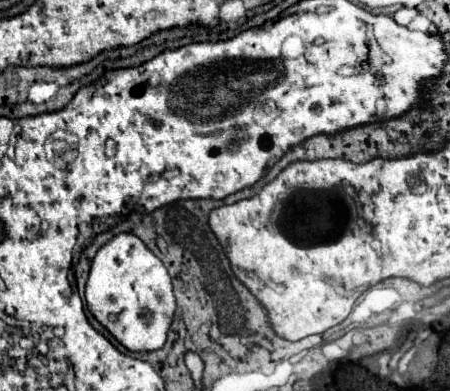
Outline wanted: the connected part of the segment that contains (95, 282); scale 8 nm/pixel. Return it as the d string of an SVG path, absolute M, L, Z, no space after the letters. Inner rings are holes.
M119 233L109 243L105 243L91 261L87 285L85 285L85 301L93 317L129 351L155 351L165 345L167 331L175 313L175 297L171 289L171 277L167 268L155 257L149 247L133 233ZM141 309L153 309L153 317L139 317Z

